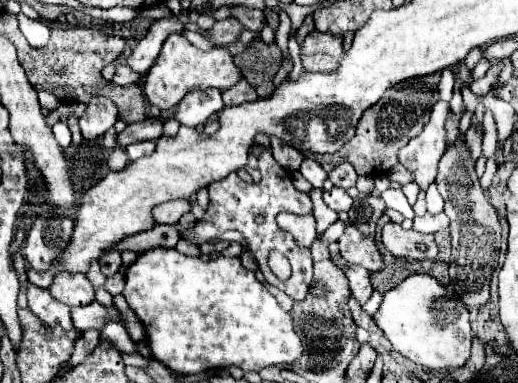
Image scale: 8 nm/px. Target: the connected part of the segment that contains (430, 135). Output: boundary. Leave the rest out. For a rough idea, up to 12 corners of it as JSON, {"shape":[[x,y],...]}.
{"shape":[[447,103],[399,151],[413,183],[427,189],[445,153]]}

